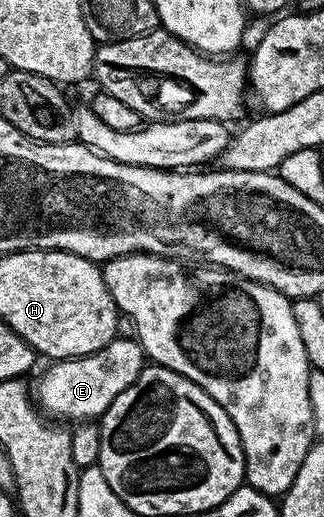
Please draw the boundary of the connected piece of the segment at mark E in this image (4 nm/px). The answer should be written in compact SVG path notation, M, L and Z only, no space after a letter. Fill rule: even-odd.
M116 338L91 356L76 356L73 360L51 363L51 368L38 380L38 392L36 388L36 400L41 411L46 414L51 412L54 415L51 417L63 421L70 420L66 422L90 422L101 417L116 394L136 382L144 367L144 353L137 339L122 339Z

